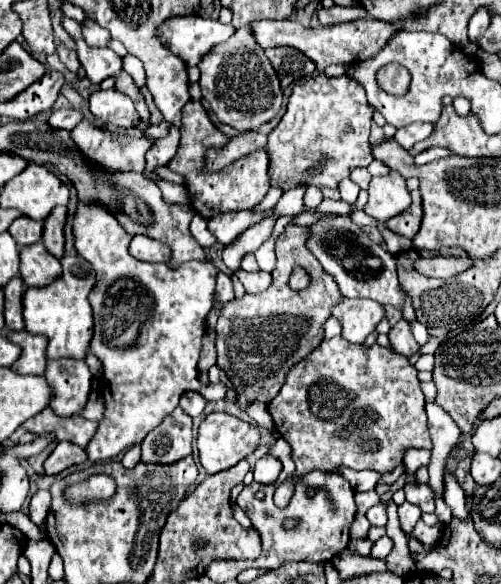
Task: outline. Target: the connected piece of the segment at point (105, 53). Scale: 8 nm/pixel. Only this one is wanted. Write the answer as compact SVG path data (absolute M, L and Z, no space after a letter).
M64 18L64 28L68 30L68 34L74 36L78 60L80 60L82 68L86 70L86 76L92 84L100 84L102 80L110 78L110 76L116 76L122 70L120 56L114 54L110 48L90 48L84 42L82 28L76 20Z

